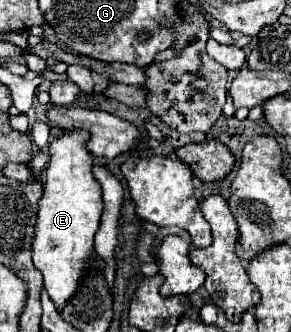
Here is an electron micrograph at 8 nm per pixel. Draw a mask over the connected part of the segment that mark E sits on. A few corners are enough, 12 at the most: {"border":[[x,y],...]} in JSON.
{"border":[[88,134],[50,142],[32,242],[62,308],[94,254],[104,208]]}

